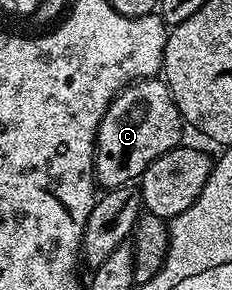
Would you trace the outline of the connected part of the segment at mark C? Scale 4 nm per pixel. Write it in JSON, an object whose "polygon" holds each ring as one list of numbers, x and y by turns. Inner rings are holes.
{"polygon":[[162,79,137,80,113,99,96,135,96,182,105,190,135,182,162,153,181,144,184,122]]}

